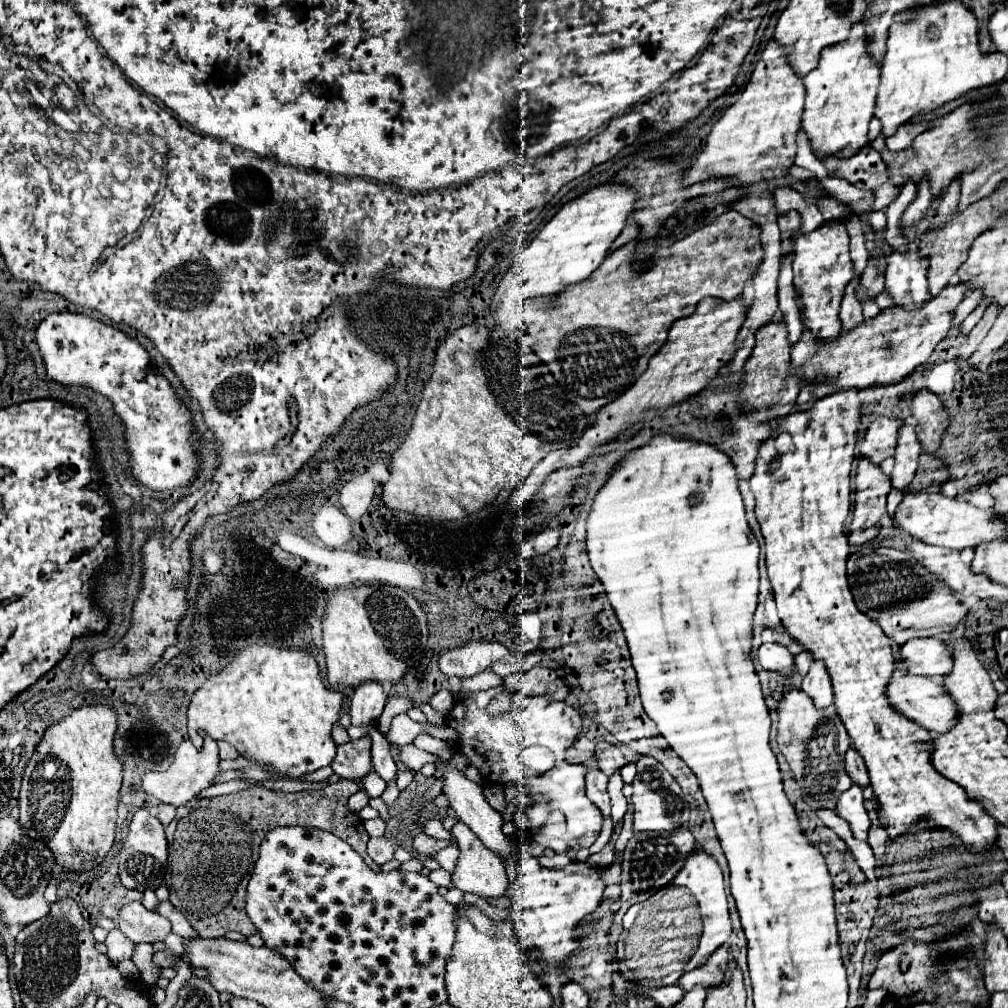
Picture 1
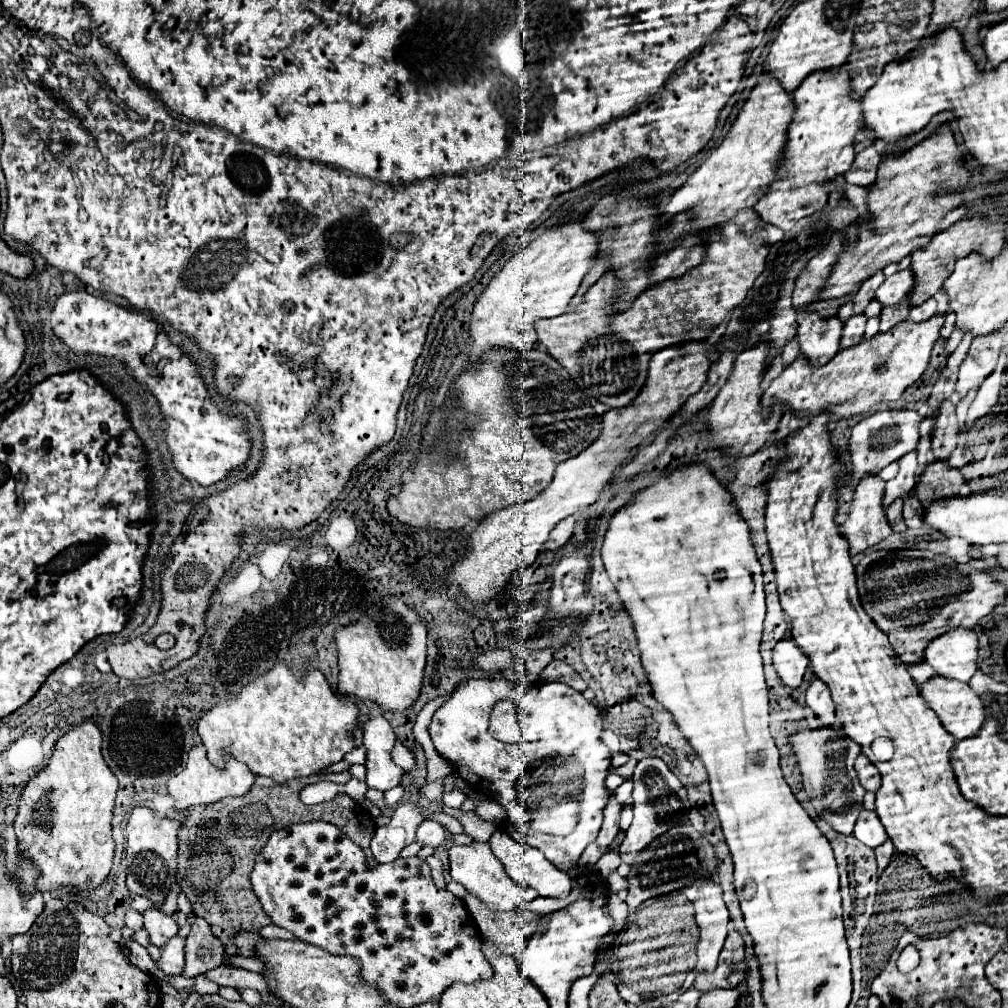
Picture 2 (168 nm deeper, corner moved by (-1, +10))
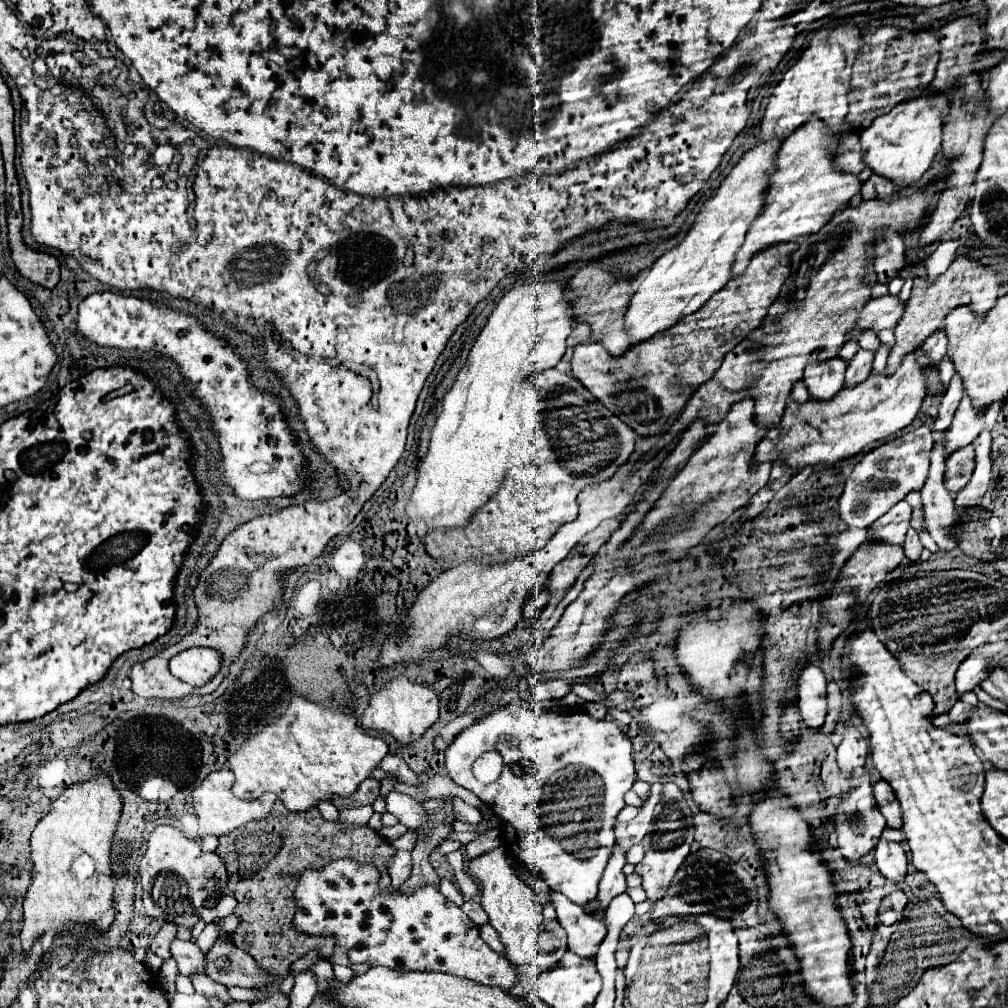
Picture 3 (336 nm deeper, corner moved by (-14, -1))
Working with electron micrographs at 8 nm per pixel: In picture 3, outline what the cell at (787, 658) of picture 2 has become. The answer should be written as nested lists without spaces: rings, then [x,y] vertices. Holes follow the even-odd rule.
[[[813,662],[803,666],[797,680],[797,708],[807,726],[819,728],[825,722],[827,702],[825,702],[825,674]]]

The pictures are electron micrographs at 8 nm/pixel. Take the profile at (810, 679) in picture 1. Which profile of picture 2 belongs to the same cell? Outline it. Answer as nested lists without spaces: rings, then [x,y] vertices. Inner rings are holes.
[[[814,679],[810,683],[810,689],[806,691],[806,703],[822,719],[822,727],[840,727],[840,723],[836,719],[834,703],[830,699],[830,691],[818,679]]]

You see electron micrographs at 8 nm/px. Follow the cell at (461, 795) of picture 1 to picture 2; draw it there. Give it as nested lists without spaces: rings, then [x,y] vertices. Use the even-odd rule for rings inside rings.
[[[496,831],[490,839],[492,845],[492,853],[502,861],[506,873],[520,885],[528,885],[532,889],[538,891],[540,897],[566,897],[570,893],[572,881],[568,877],[568,873],[562,873],[560,869],[554,869],[554,865],[550,865],[550,861],[544,857],[542,851],[534,849],[534,847],[526,847],[518,841],[514,841],[510,835]]]

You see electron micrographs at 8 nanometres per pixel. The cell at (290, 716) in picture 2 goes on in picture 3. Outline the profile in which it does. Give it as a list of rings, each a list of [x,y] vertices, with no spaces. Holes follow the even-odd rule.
[[[295,694],[281,716],[243,740],[239,750],[229,756],[235,774],[231,790],[237,798],[259,798],[263,792],[275,792],[289,810],[303,812],[333,794],[351,796],[387,752],[387,744],[369,736],[353,714],[319,706]]]

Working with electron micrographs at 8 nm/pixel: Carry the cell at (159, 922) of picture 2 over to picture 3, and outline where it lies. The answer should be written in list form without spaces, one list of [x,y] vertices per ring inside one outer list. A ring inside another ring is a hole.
[[[175,938],[171,942],[171,956],[177,960],[177,968],[185,976],[205,970],[205,954],[201,954],[201,950],[193,942]]]

